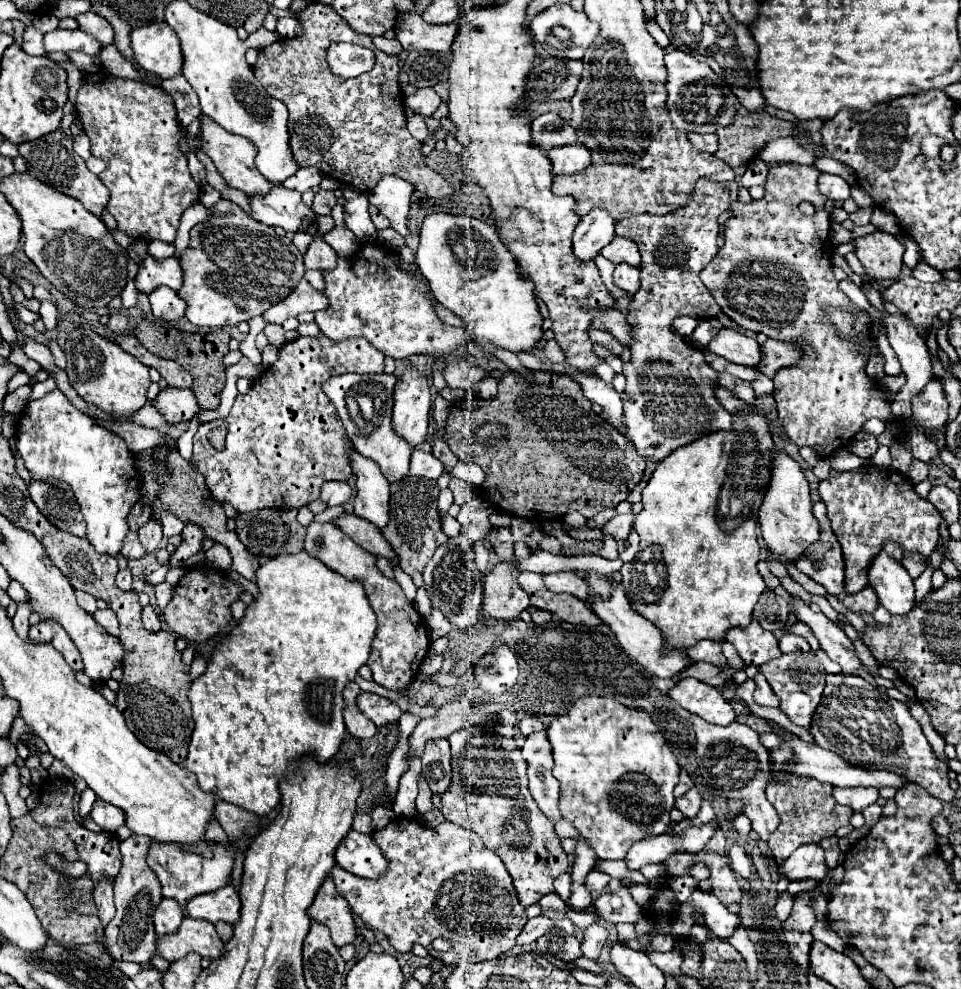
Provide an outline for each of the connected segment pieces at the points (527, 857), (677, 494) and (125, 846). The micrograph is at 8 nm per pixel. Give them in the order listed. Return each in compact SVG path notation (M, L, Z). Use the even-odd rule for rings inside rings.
M476 726L458 730L450 734L448 740L452 740L452 782L440 796L440 812L446 820L480 834L484 846L506 864L522 906L536 904L554 890L554 878L568 872L570 860L560 846L554 824L540 812L530 796L526 760L512 738L478 730Z
M744 402L734 414L734 428L730 432L720 430L676 448L656 466L648 486L642 490L644 510L636 516L634 530L640 536L640 548L660 546L664 564L634 558L622 566L620 574L630 604L664 632L668 648L692 646L704 638L722 642L728 628L748 626L752 622L752 610L766 590L756 568L760 556L756 528L758 510L770 482L772 448L774 440L768 418L762 416L756 404Z
M130 836L128 840L120 842L120 854L122 854L122 868L118 876L114 878L114 906L116 916L110 920L110 924L104 928L102 946L106 954L116 962L138 962L146 964L156 952L154 952L154 908L162 900L162 888L158 884L158 878L146 864L146 852L150 846L148 836Z

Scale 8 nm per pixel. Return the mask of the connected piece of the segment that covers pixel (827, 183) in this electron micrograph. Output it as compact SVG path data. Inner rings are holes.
M820 174L818 176L818 188L826 198L830 198L834 202L844 202L850 198L848 182L842 180L840 176L834 176L834 174Z

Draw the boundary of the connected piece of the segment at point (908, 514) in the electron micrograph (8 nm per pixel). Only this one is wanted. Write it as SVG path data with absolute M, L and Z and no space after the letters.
M862 466L850 472L832 470L826 480L818 486L820 500L828 508L828 518L832 524L832 532L836 534L842 554L844 554L844 590L846 594L856 594L864 590L868 584L866 572L868 562L888 540L896 540L902 544L904 552L920 552L930 556L938 542L938 524L942 520L940 512L928 500L922 500L910 480L892 468L878 466Z

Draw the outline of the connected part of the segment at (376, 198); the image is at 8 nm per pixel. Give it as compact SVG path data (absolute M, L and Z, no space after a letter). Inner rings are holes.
M382 178L372 192L368 192L368 202L376 206L388 220L390 226L400 234L408 236L406 216L410 210L410 198L416 188L408 180L386 180Z

